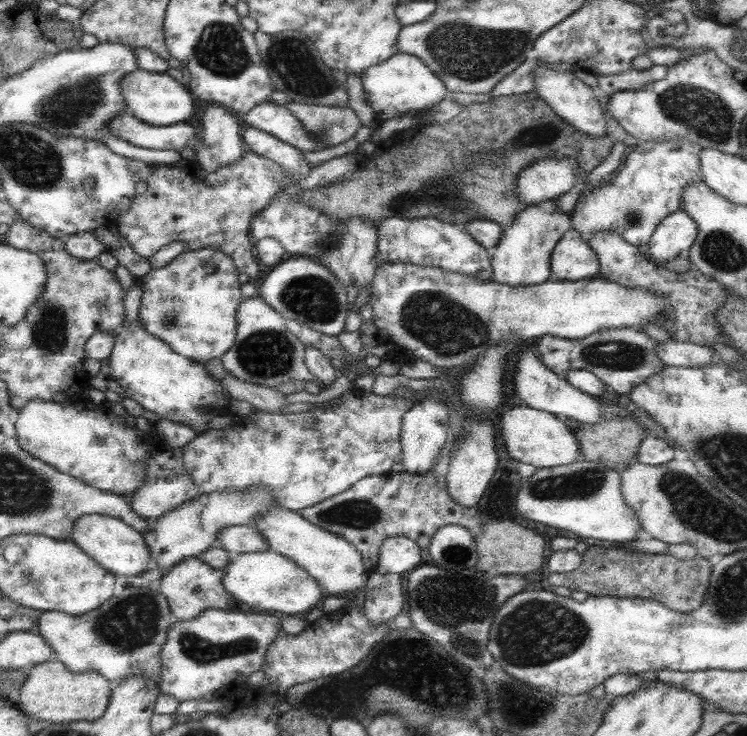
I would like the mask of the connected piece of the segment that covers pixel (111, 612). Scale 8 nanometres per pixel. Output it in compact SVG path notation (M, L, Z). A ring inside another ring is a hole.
M125 588L119 596L111 596L95 610L77 618L59 612L43 612L35 632L51 646L53 660L61 662L73 674L97 672L113 684L119 684L129 676L159 682L159 650L167 640L167 628L171 626L169 614L167 600L155 588Z

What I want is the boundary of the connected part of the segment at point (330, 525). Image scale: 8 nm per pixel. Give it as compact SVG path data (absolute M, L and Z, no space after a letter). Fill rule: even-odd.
M441 460L435 470L421 476L413 476L409 472L367 476L355 482L355 486L349 486L345 492L335 494L315 506L309 506L299 514L307 522L351 542L351 546L359 550L363 566L371 576L377 568L379 548L387 538L411 538L423 550L429 546L433 534L441 526L463 526L473 536L481 532L479 518L473 516L473 508L459 506L449 498L449 492L445 488L445 468L447 460Z

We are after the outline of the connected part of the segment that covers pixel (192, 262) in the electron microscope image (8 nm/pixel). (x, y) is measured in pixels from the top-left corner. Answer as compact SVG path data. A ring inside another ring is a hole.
M213 246L183 252L165 268L149 270L137 278L141 286L139 324L143 330L171 346L171 350L191 362L205 364L219 360L235 340L235 314L241 304L239 272L231 260Z

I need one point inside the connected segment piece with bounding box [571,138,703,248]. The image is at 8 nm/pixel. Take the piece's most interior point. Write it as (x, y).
(649, 187)

